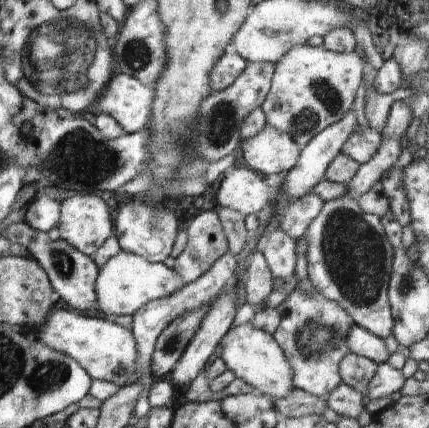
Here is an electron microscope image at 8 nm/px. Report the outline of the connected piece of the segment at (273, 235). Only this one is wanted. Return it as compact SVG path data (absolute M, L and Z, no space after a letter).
M281 227L269 228L264 236L263 256L274 280L288 282L295 275L296 240L287 236Z

